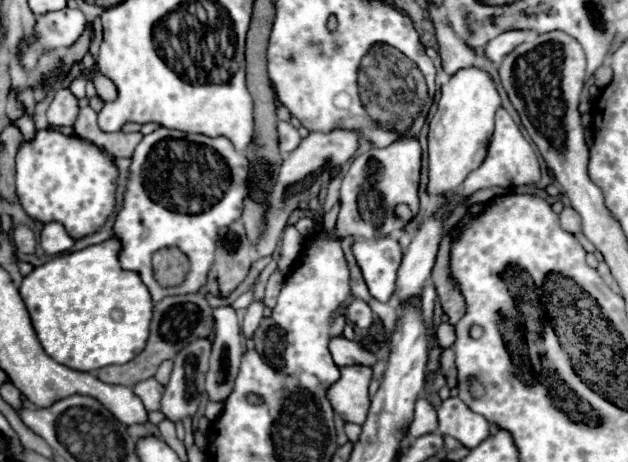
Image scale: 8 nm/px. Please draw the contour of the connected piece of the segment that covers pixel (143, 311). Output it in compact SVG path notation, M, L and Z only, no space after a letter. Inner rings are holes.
M110 238L106 242L88 246L78 252L54 256L46 264L36 266L22 280L20 296L30 312L32 326L38 334L42 348L56 362L74 370L92 372L110 364L126 364L144 350L150 334L152 298L148 288L144 288L140 276L136 276L136 272L120 268L118 254L120 254L120 240Z

